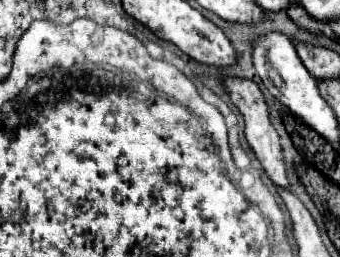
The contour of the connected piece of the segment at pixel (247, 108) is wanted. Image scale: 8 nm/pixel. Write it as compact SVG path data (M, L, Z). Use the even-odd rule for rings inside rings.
M221 77L221 81L223 81L223 87L225 87L227 95L231 97L233 105L241 111L241 115L245 119L245 139L247 139L251 151L263 165L269 179L279 187L287 187L289 183L287 183L287 175L285 175L285 161L283 161L281 145L279 145L279 137L277 137L275 127L269 121L269 111L267 111L267 105L265 105L265 99L263 99L259 87L253 81L239 79L239 77Z

